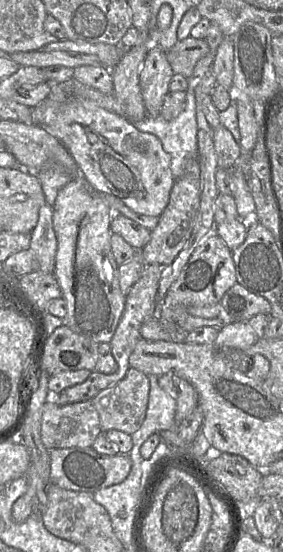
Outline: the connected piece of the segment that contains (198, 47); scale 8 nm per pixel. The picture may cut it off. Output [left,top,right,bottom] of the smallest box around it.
[165,36,210,79]

